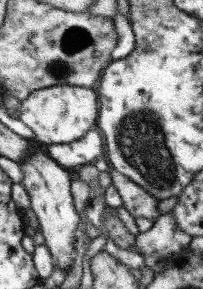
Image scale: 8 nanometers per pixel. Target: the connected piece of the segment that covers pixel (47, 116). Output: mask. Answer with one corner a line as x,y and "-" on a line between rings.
57,85
31,92
18,106
18,118
35,132
36,136
32,141
36,139
50,146
81,139
95,127
98,111
98,95
95,88

